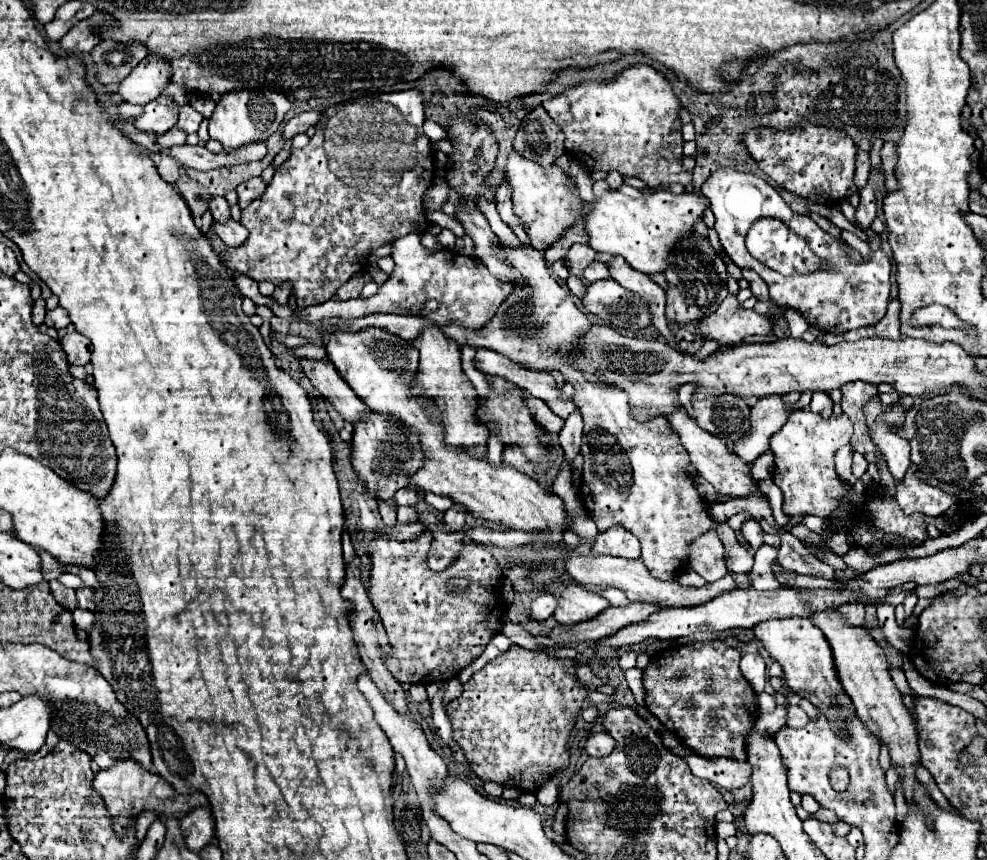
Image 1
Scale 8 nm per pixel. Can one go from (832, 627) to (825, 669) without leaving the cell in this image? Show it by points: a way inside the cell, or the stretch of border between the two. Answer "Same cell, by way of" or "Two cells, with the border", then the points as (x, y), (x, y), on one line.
Two cells, with the border (810, 618), (813, 624), (823, 631), (825, 638), (829, 641), (833, 651), (838, 679), (851, 700)

